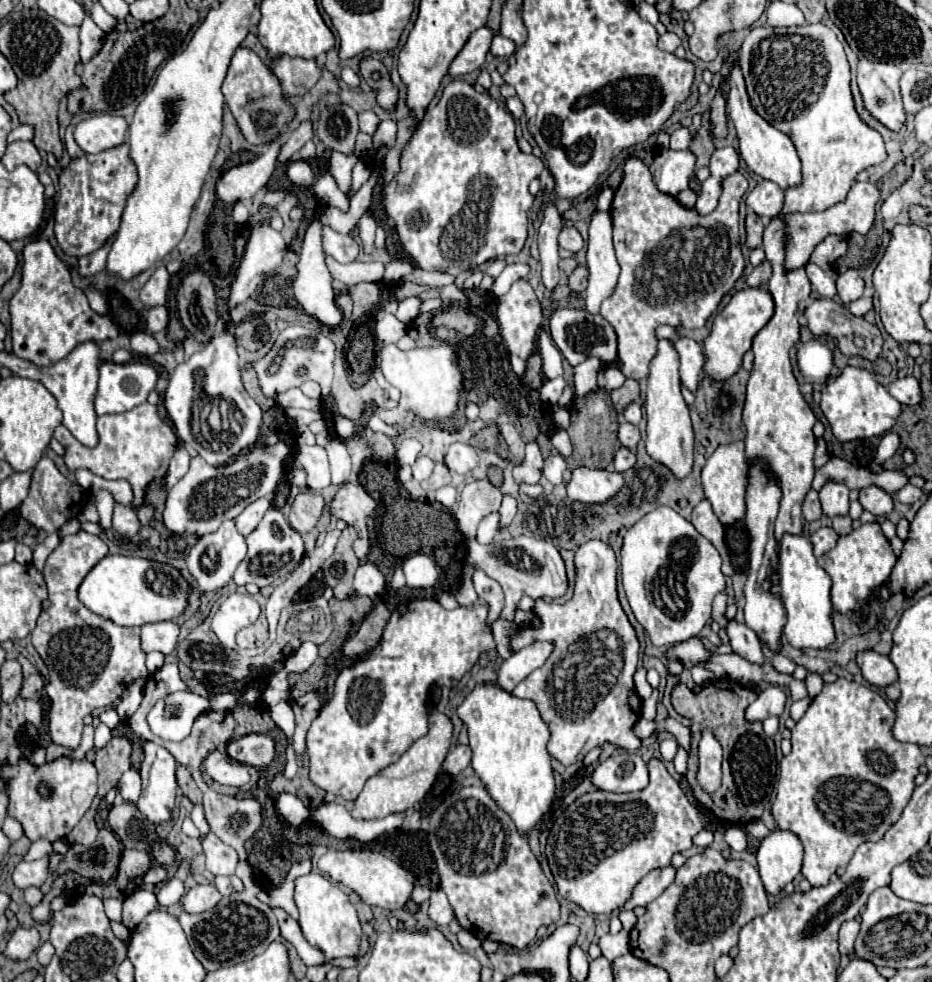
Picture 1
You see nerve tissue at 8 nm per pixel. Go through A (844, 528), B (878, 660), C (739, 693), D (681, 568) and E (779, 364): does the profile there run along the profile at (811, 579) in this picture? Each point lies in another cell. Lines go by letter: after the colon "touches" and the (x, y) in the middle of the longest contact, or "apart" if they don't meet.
A: apart
B: apart
C: apart
D: apart
E: touches (788, 534)

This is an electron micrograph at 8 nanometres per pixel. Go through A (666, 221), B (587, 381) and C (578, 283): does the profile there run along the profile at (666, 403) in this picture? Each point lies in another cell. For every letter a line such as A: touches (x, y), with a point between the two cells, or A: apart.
A: touches (651, 358)
B: apart
C: apart

